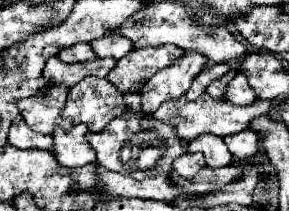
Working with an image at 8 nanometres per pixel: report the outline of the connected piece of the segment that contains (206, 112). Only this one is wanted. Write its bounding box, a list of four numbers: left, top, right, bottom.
[155,93,273,143]

